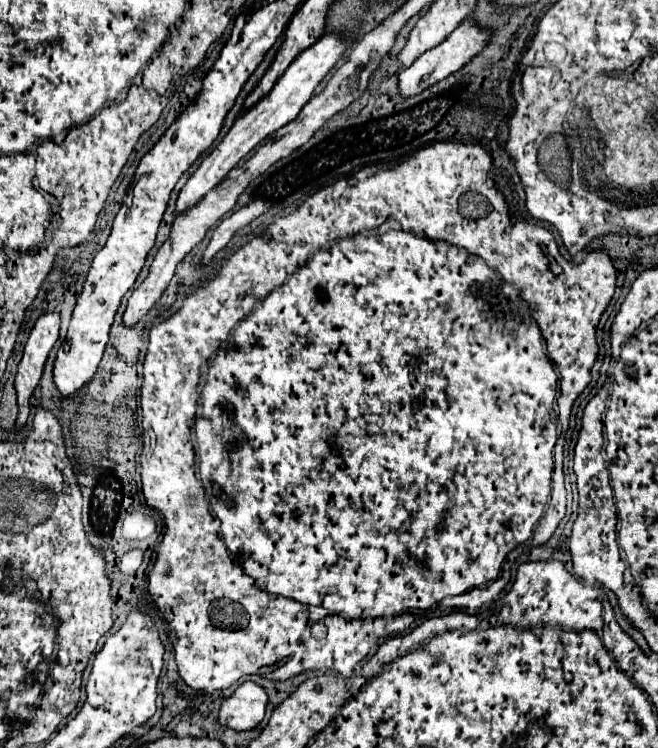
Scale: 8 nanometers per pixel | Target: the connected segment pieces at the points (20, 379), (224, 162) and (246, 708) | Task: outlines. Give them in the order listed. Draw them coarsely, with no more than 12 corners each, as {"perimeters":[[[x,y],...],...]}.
{"perimeters":[[[44,312],[32,326],[16,374],[26,424],[28,400],[58,340],[58,312]],[[322,36],[244,110],[182,188],[194,206],[292,122],[354,40]],[[242,682],[218,710],[218,724],[236,732],[264,720],[268,696]]]}

